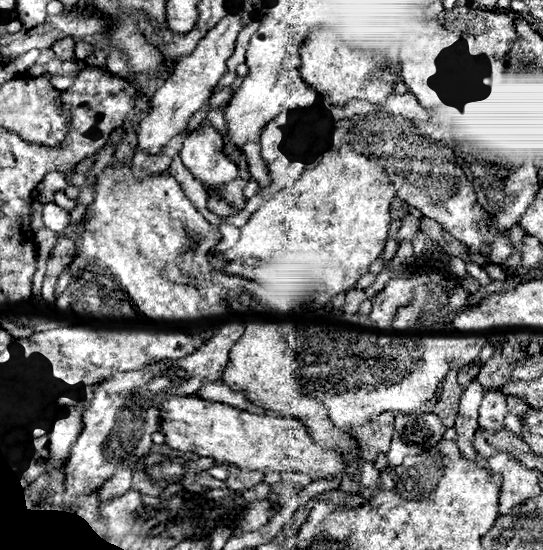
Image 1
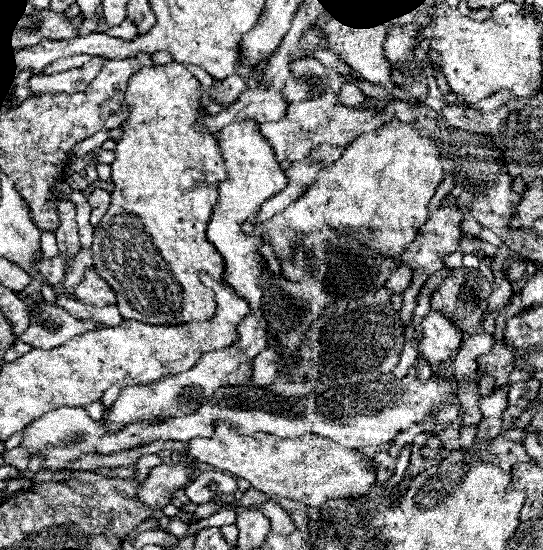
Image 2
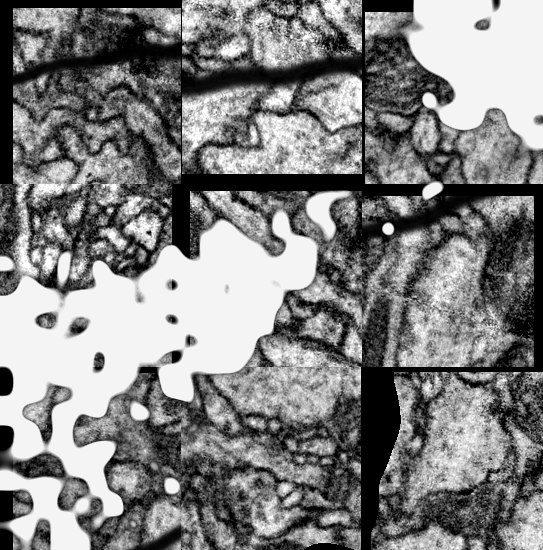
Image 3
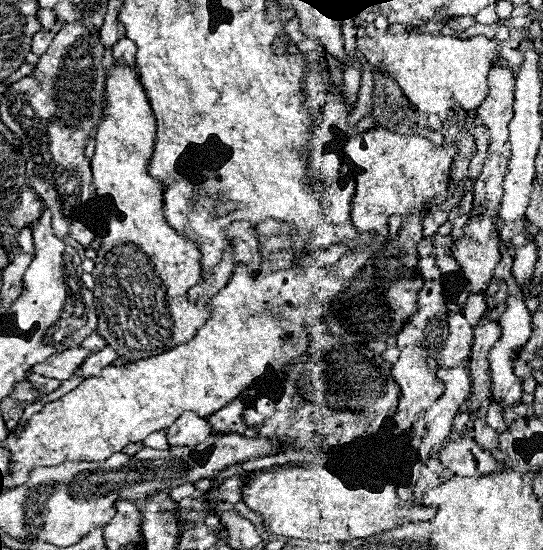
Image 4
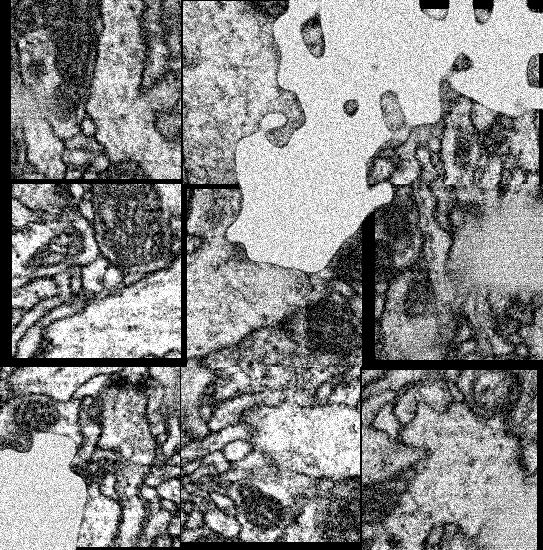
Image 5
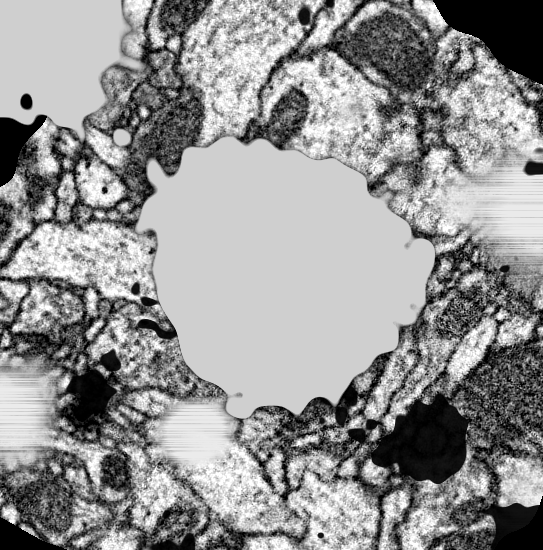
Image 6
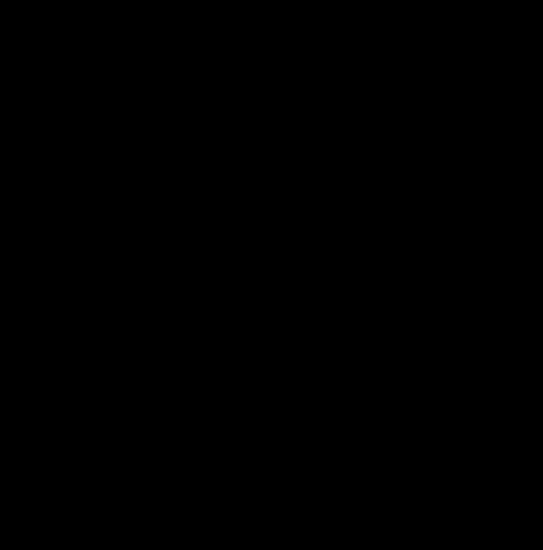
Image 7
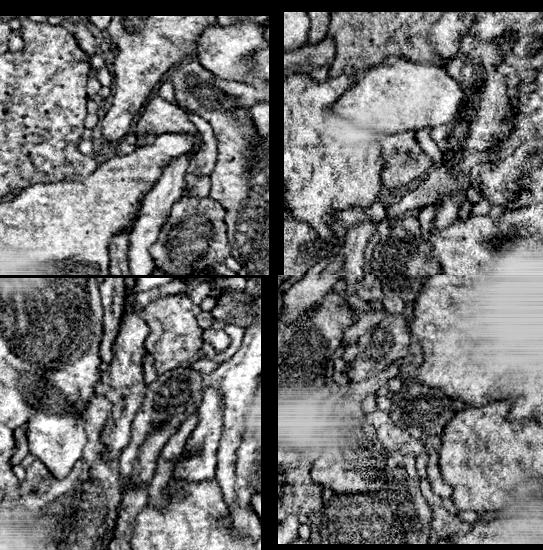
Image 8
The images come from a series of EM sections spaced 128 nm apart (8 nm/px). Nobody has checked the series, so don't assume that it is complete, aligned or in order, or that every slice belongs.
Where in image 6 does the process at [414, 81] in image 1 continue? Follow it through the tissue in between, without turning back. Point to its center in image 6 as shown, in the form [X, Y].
[485, 115]

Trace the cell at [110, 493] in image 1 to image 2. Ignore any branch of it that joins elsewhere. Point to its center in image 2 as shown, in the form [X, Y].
[145, 466]

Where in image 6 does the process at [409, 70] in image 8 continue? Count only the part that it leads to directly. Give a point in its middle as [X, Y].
[225, 475]

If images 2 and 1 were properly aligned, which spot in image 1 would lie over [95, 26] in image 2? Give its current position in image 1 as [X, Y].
[44, 49]

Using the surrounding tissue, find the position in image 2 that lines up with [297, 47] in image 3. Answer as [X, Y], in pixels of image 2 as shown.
[326, 103]

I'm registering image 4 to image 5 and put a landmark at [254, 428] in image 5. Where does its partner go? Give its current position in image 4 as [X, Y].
[282, 495]

